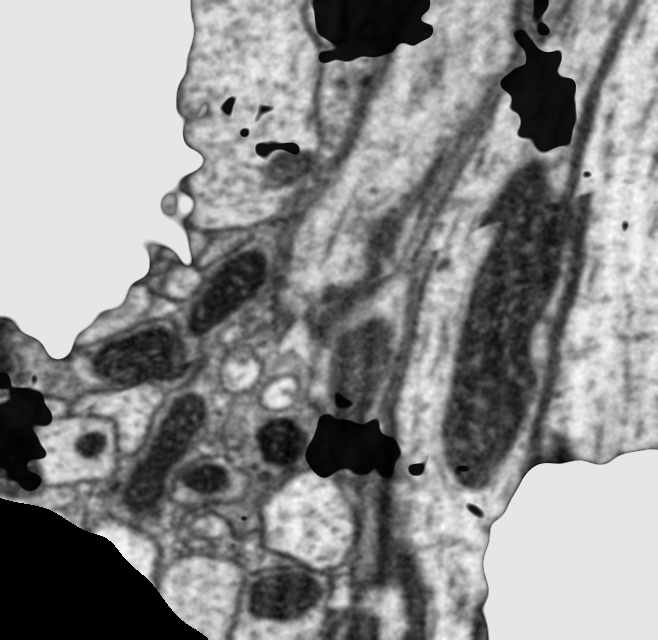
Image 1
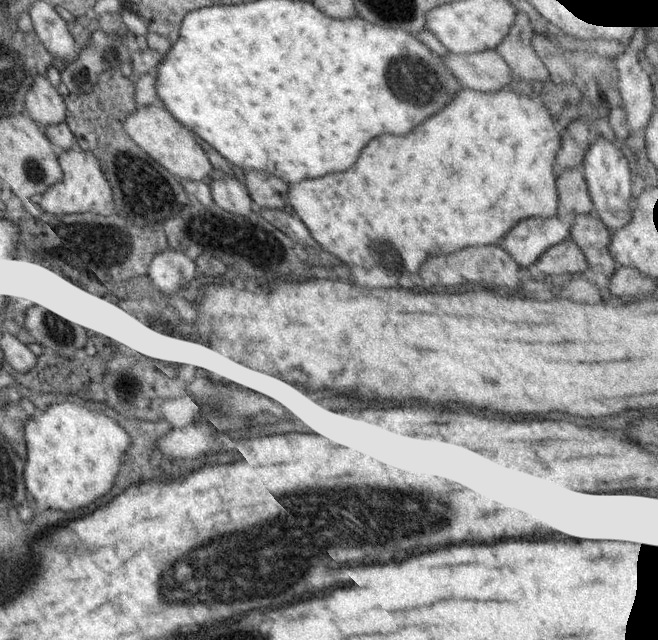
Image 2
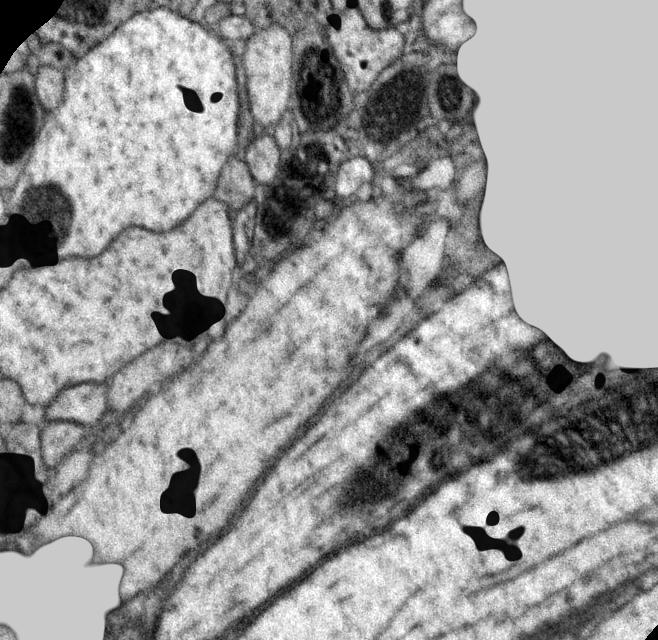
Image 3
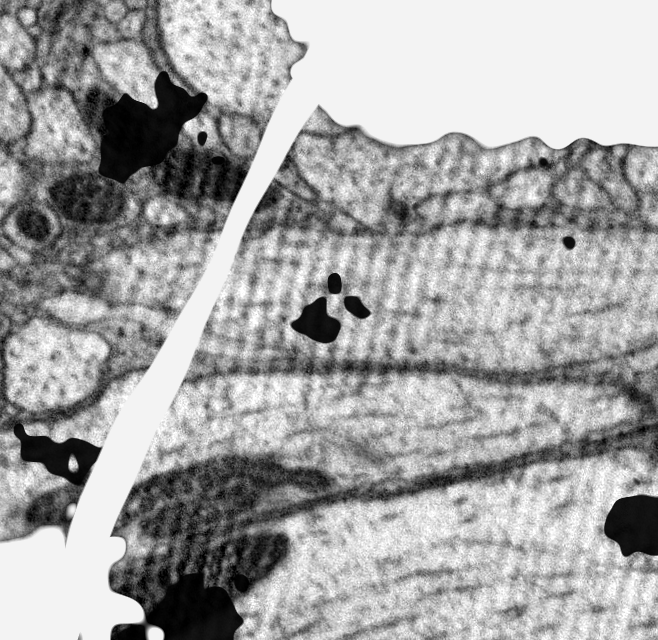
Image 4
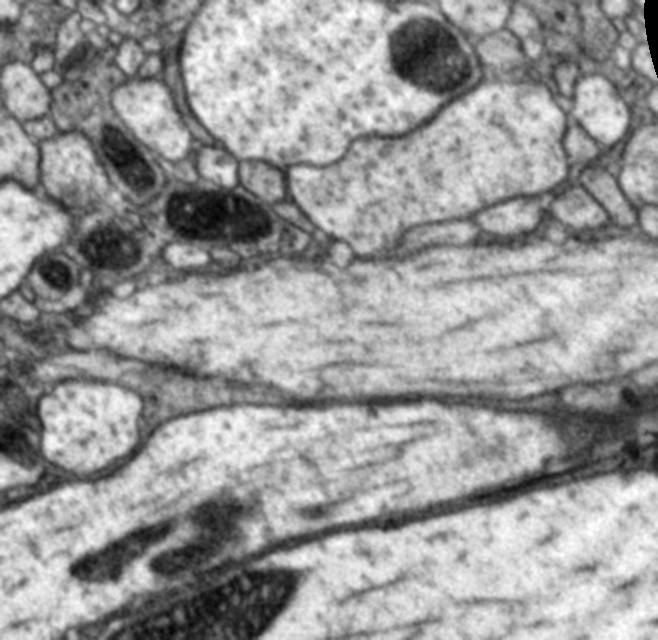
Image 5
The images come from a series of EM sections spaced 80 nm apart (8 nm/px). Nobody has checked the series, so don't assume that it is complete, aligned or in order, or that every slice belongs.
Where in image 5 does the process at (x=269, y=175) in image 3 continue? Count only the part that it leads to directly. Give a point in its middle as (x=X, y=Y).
(x=214, y=163)

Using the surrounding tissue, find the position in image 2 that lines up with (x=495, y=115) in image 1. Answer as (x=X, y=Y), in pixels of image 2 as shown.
(x=518, y=415)

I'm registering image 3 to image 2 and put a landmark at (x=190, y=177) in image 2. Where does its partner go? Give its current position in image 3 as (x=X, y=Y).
(x=279, y=122)

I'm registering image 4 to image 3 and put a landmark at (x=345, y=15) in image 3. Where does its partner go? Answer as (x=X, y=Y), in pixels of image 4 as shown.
(x=43, y=99)

